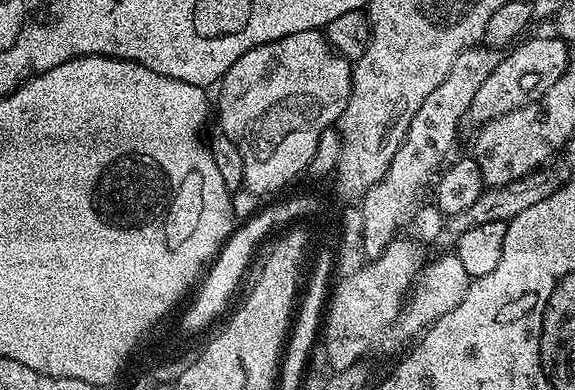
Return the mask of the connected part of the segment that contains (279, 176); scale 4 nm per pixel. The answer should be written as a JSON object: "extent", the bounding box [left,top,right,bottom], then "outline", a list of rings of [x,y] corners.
{"extent":[218,30,351,194],"outline":[[[322,30],[292,32],[288,36],[277,38],[271,42],[265,42],[259,46],[254,46],[248,52],[244,52],[244,56],[240,56],[240,60],[236,60],[236,64],[232,64],[232,68],[228,68],[228,72],[222,77],[220,83],[222,91],[218,94],[218,118],[222,121],[222,126],[220,126],[221,133],[227,134],[232,140],[232,144],[236,144],[236,148],[240,148],[240,156],[244,162],[245,189],[247,191],[250,189],[254,194],[274,194],[281,186],[288,185],[301,170],[303,173],[309,167],[312,156],[320,144],[320,136],[324,131],[331,129],[341,119],[342,113],[346,110],[346,105],[350,99],[351,85],[351,63],[340,57],[330,47],[330,43],[326,41],[325,33]]]}

